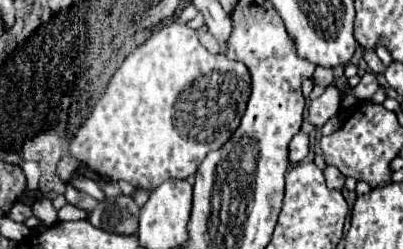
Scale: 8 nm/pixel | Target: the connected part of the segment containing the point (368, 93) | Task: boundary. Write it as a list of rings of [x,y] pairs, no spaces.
[[[367,71],[363,77],[361,77],[361,83],[357,87],[353,87],[353,93],[363,101],[363,99],[369,99],[375,95],[375,91],[379,89],[379,83],[377,83],[377,77],[375,73]]]

